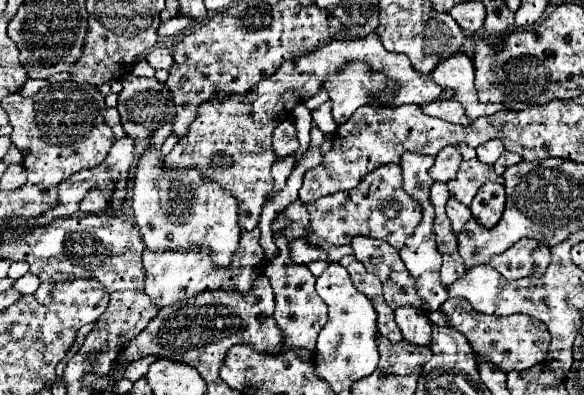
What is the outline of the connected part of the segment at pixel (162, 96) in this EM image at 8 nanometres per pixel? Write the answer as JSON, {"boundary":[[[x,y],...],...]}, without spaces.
{"boundary":[[[127,75],[123,79],[123,91],[119,93],[119,103],[117,103],[117,111],[121,115],[121,125],[125,129],[125,133],[135,139],[135,141],[145,141],[149,139],[149,135],[153,131],[157,131],[159,127],[163,127],[165,123],[171,123],[177,115],[175,111],[175,103],[173,103],[173,93],[167,89],[165,83],[159,83],[157,79],[147,79],[147,77],[135,77],[135,75]]]}

